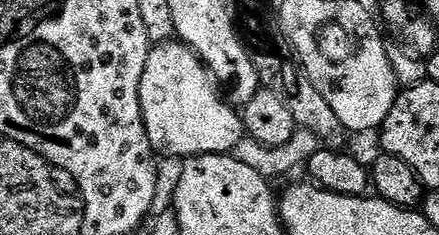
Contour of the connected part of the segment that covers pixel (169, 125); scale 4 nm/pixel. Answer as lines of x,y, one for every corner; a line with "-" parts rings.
180,40
158,42
150,49
139,96
149,143
158,155
188,160
199,154
229,154
241,142
242,115
219,93
204,61

